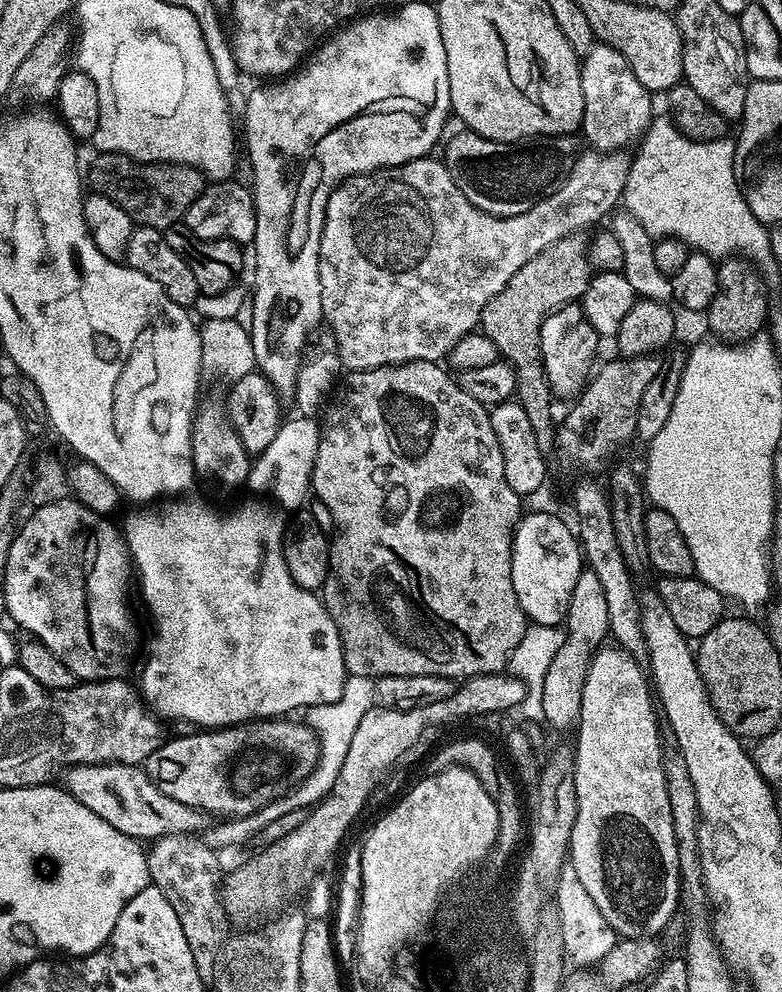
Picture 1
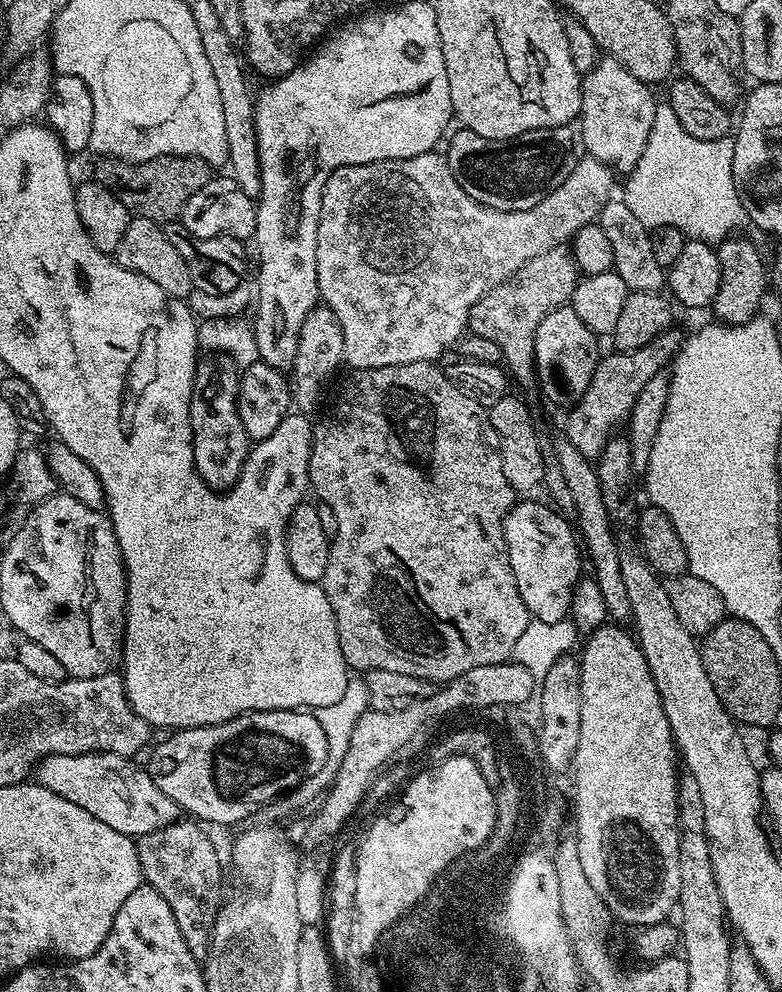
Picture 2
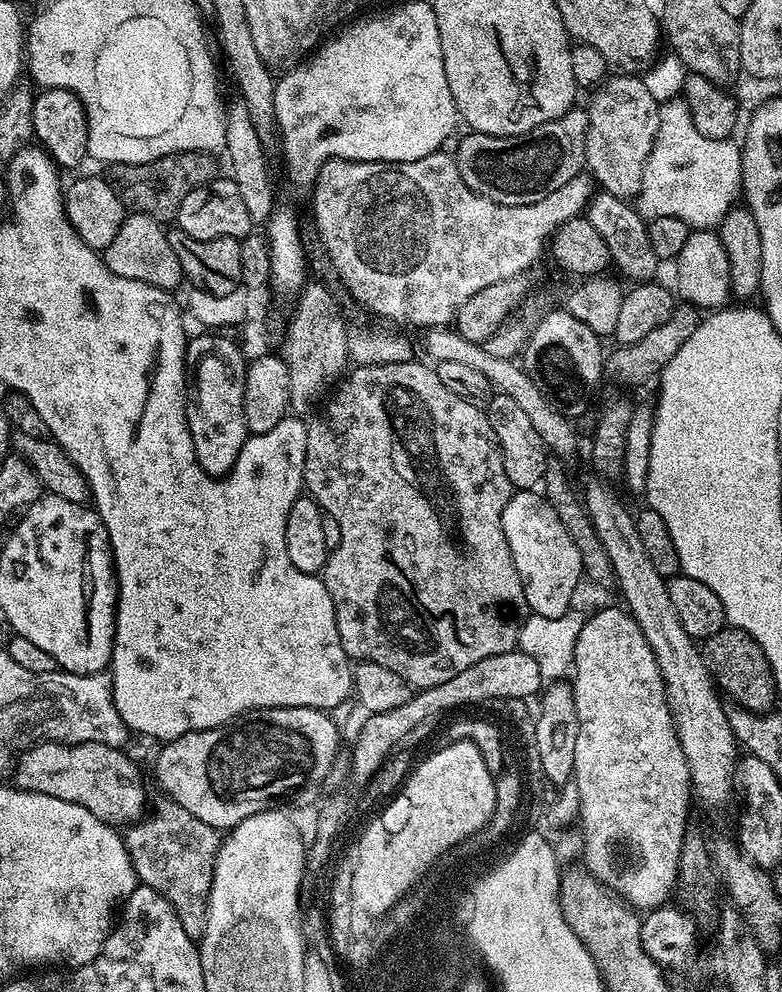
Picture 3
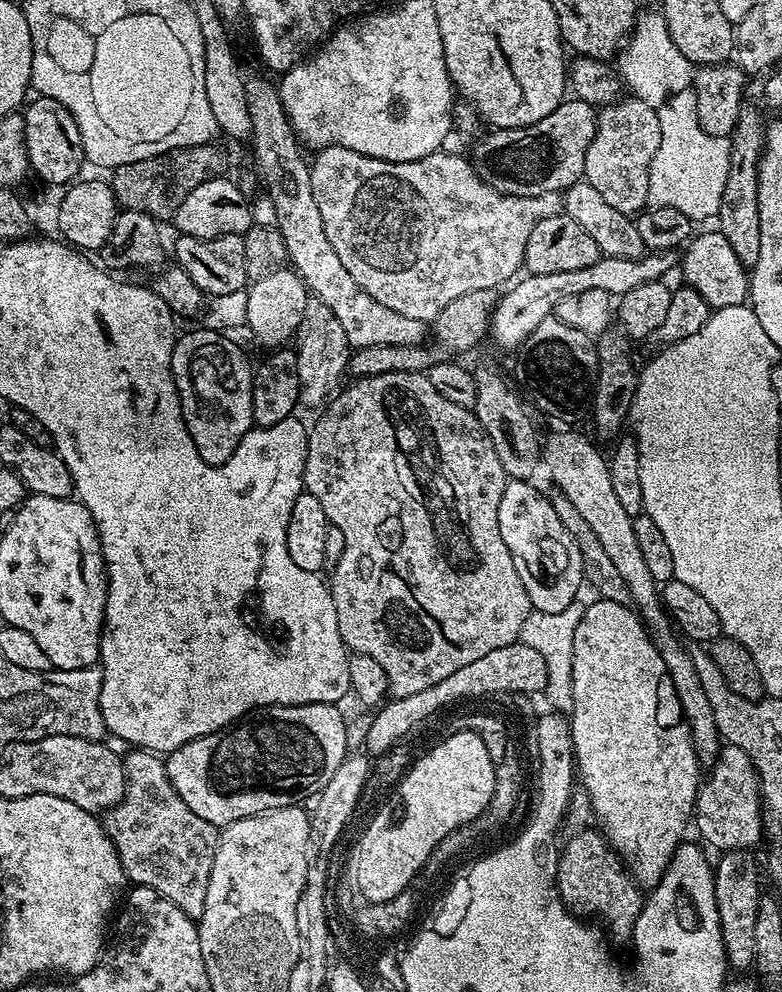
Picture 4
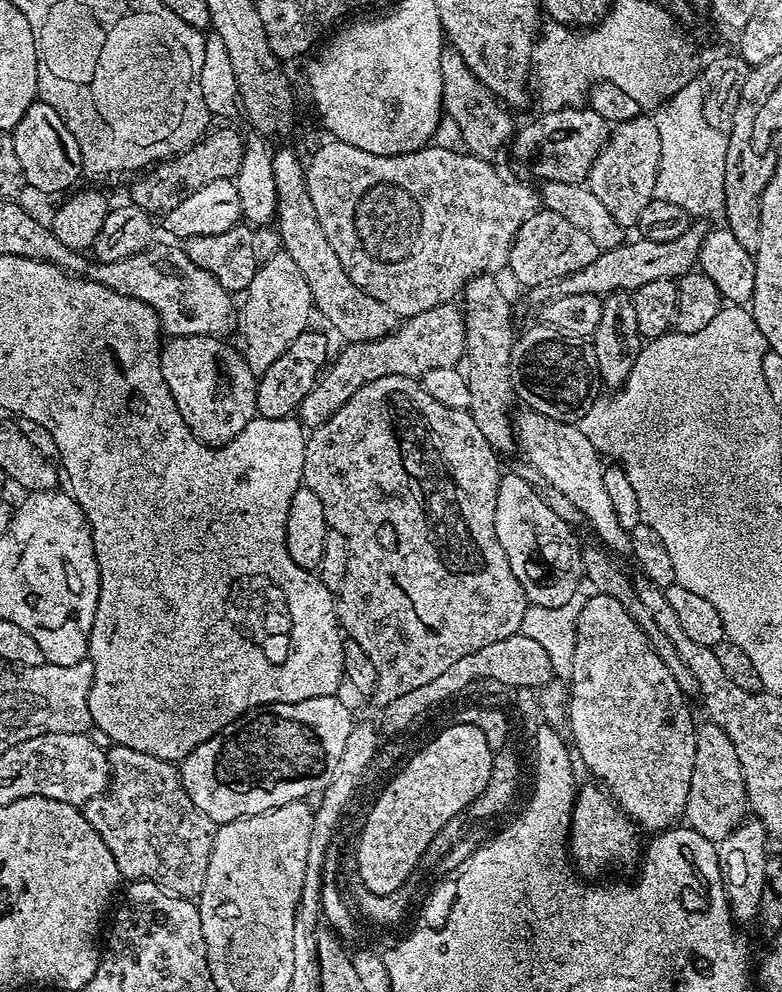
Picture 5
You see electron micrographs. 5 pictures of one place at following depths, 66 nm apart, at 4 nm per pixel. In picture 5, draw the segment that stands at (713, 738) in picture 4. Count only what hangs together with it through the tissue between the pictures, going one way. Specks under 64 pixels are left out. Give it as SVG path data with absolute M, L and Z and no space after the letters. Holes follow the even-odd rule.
M524 410L515 417L514 427L519 447L524 447L528 460L545 476L554 490L562 490L566 498L570 498L573 509L582 512L589 524L600 535L599 541L604 543L609 551L619 554L631 553L632 537L629 529L618 522L618 513L610 502L610 494L606 494L606 485L602 482L606 464L595 446L582 434L582 430L574 424L558 422L554 418L546 418L531 410Z

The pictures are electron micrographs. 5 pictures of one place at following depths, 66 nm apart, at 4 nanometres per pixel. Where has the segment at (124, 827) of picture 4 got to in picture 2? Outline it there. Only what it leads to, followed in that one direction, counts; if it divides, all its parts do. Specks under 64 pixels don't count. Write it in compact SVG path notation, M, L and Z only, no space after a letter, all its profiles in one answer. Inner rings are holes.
M181 818L175 824L139 837L136 853L140 859L140 869L144 871L144 880L158 890L158 894L166 898L170 910L174 910L178 930L182 930L182 938L186 938L190 954L194 954L198 961L207 961L216 915L222 907L221 853L210 842L207 831L195 819Z

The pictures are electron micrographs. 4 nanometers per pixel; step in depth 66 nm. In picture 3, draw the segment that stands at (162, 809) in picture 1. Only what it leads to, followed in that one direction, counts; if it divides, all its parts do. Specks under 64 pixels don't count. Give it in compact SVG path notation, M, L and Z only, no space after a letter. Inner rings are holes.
M86 742L85 744L35 744L33 748L27 748L25 752L20 753L14 764L14 776L16 772L15 787L26 790L27 792L37 792L38 794L50 794L54 798L62 798L62 802L74 802L78 806L82 806L86 810L90 810L90 814L94 814L94 818L98 818L102 822L113 826L128 826L133 822L141 819L145 815L144 803L147 802L148 796L144 793L144 780L140 777L140 768L127 756L127 751L119 748L111 748L105 744L98 742Z

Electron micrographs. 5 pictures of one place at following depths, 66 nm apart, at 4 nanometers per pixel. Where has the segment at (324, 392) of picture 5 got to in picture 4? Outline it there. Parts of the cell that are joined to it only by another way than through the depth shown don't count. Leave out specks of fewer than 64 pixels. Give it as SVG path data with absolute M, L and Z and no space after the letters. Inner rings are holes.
M490 288L474 290L470 294L462 294L462 298L454 298L446 310L442 310L430 332L440 345L428 349L424 344L403 344L402 346L366 346L357 348L351 353L347 371L353 377L373 376L387 372L424 372L432 367L437 360L456 358L459 352L468 352L480 339L487 337L490 332L492 317L498 308L497 293Z

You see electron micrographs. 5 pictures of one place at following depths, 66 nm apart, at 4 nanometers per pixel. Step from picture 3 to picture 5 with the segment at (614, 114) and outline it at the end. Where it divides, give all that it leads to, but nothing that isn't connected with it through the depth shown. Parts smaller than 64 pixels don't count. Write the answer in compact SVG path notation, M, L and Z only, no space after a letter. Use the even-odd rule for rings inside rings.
M641 114L615 125L609 131L608 143L600 151L596 165L590 170L586 185L610 210L618 223L635 226L646 207L656 195L658 162L662 158L662 138L651 115Z

